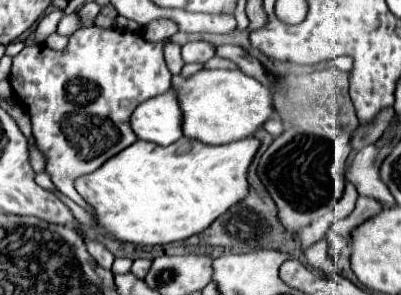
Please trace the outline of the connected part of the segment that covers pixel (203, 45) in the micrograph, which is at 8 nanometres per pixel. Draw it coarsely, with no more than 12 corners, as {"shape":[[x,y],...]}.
{"shape":[[187,42],[181,48],[185,62],[207,62],[215,48],[209,42]]}

